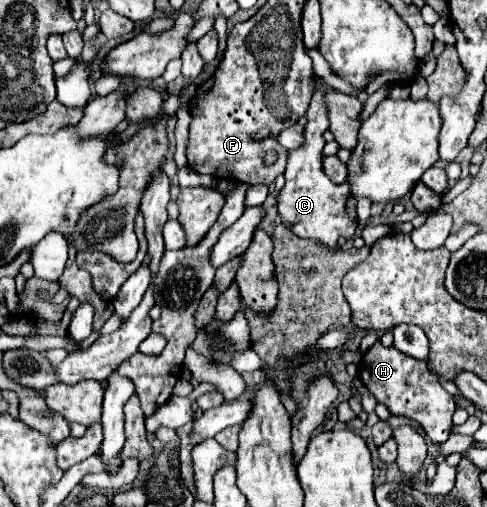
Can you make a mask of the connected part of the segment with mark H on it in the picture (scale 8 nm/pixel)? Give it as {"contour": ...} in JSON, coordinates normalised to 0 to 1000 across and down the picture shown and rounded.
{"contour":[[[772,673],[747,696],[743,716],[735,720],[735,744],[776,795],[793,799],[805,819],[825,819],[862,834],[887,870],[908,870],[928,854],[928,815],[936,807],[932,787],[899,755],[895,740],[879,728],[871,712],[846,708],[817,688],[789,684],[780,673]]]}

